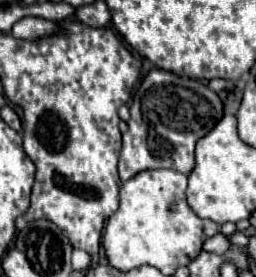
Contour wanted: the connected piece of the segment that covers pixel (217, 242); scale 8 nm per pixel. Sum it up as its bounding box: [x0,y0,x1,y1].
[203,234,230,253]

